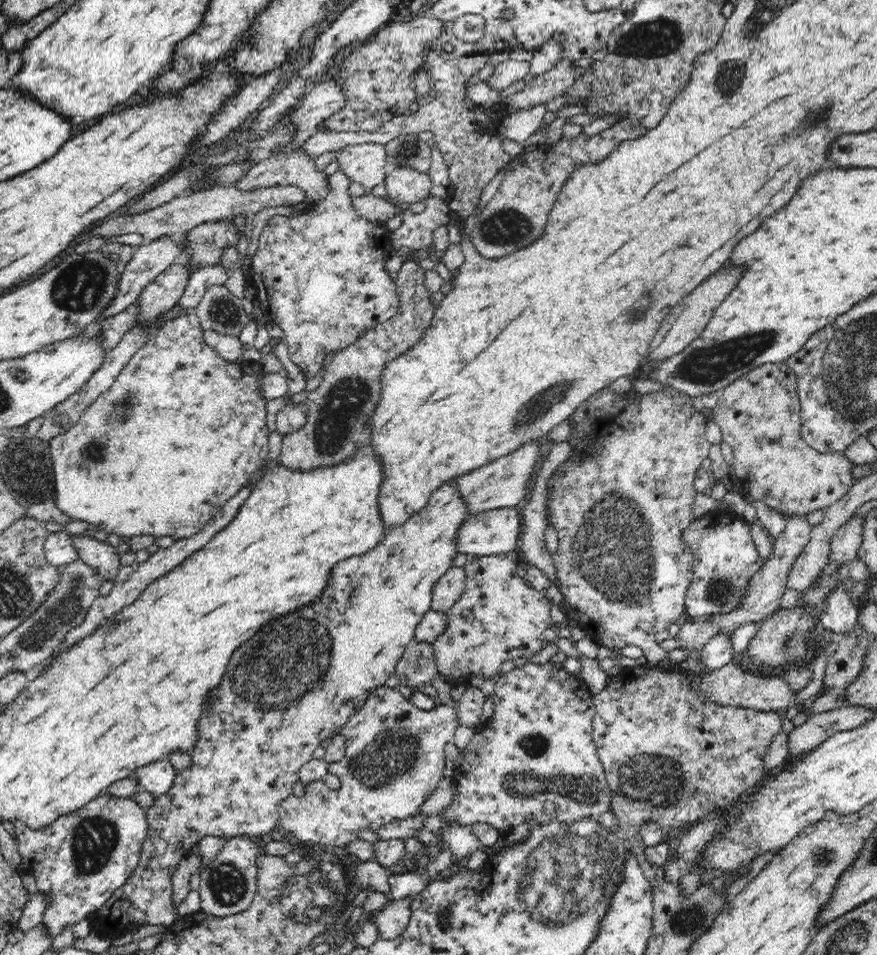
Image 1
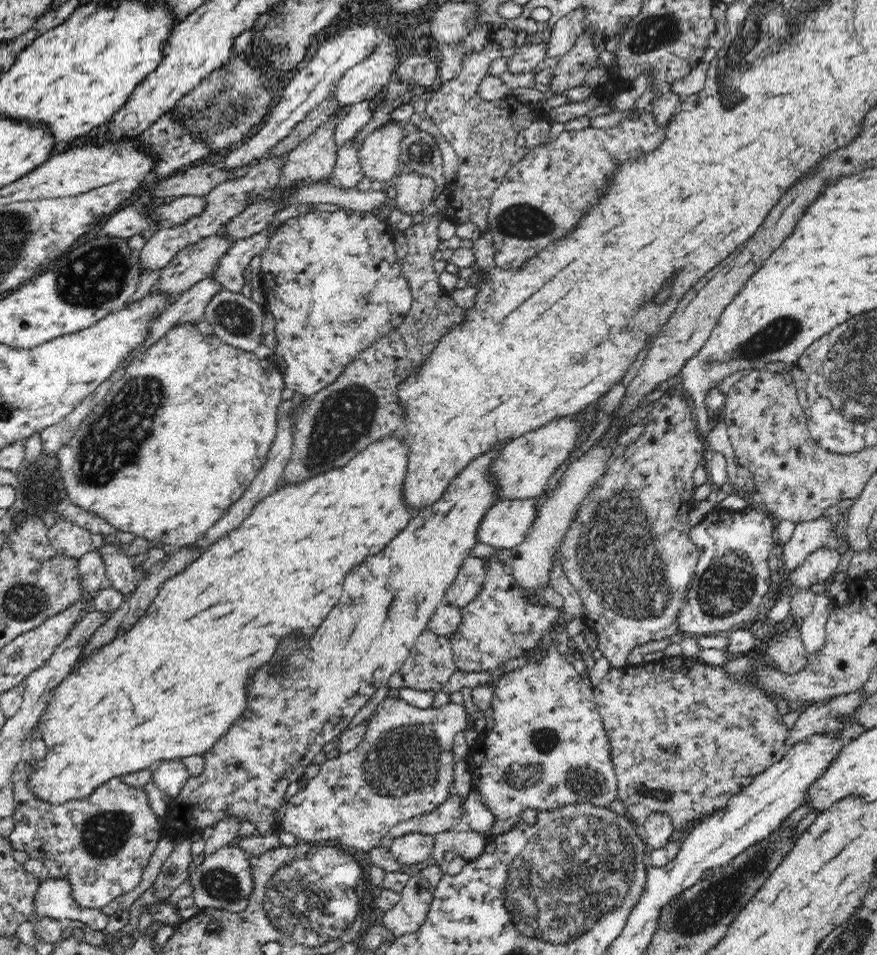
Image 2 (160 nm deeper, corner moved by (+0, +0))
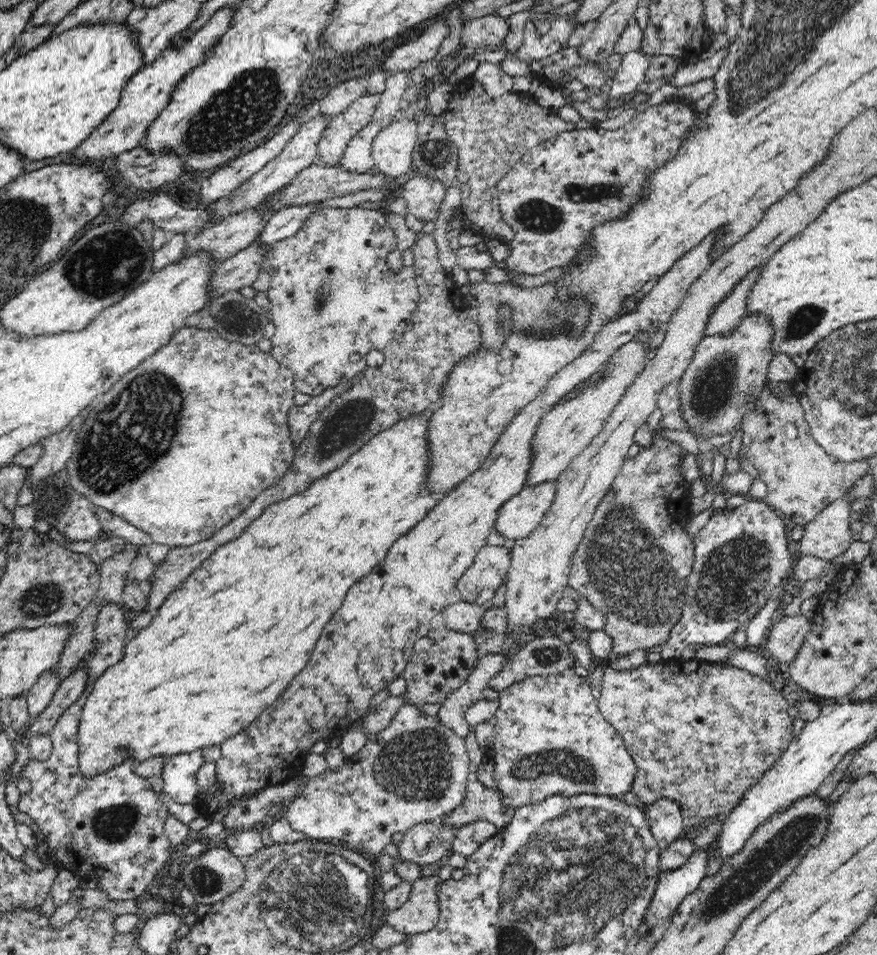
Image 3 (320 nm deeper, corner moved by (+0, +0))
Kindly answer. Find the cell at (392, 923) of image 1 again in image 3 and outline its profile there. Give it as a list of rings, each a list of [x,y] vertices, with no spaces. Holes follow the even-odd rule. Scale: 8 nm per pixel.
[[[439,876],[416,880],[408,900],[400,908],[388,911],[387,924],[406,935],[432,930],[439,921],[442,883]]]

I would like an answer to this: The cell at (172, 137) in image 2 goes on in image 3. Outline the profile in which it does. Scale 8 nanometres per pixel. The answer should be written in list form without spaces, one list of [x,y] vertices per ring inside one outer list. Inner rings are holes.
[[[141,145],[116,157],[114,166],[128,189],[133,186],[145,191],[172,183],[184,172],[184,163],[176,154],[149,154]]]

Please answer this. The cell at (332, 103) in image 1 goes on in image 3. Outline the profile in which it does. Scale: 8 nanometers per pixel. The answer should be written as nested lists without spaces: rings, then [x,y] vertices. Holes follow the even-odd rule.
[[[445,19],[434,22],[417,40],[392,50],[385,58],[383,68],[390,75],[400,72],[400,70],[412,71],[418,64],[437,56],[438,50],[448,37],[449,32],[450,27]]]

